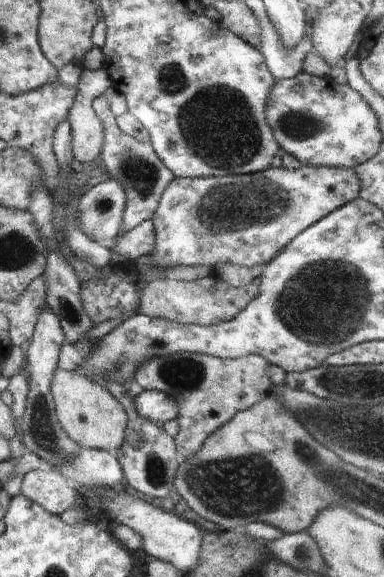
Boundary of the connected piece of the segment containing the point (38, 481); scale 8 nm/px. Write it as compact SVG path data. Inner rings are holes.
M47 468L25 474L20 494L54 515L60 515L74 506L78 498L73 484L59 471Z

